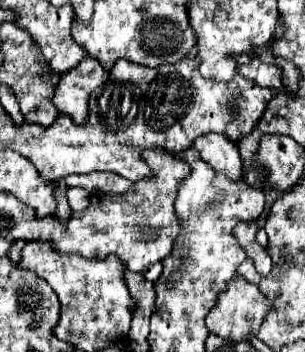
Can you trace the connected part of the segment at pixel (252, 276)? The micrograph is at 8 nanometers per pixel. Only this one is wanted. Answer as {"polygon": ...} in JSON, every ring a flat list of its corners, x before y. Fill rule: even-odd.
{"polygon":[[246,260,246,262,242,262,242,264,240,264,240,268,238,268,236,276,246,278,250,284,258,284,258,282,260,282,260,274,254,270,254,264,252,264,250,260]]}

